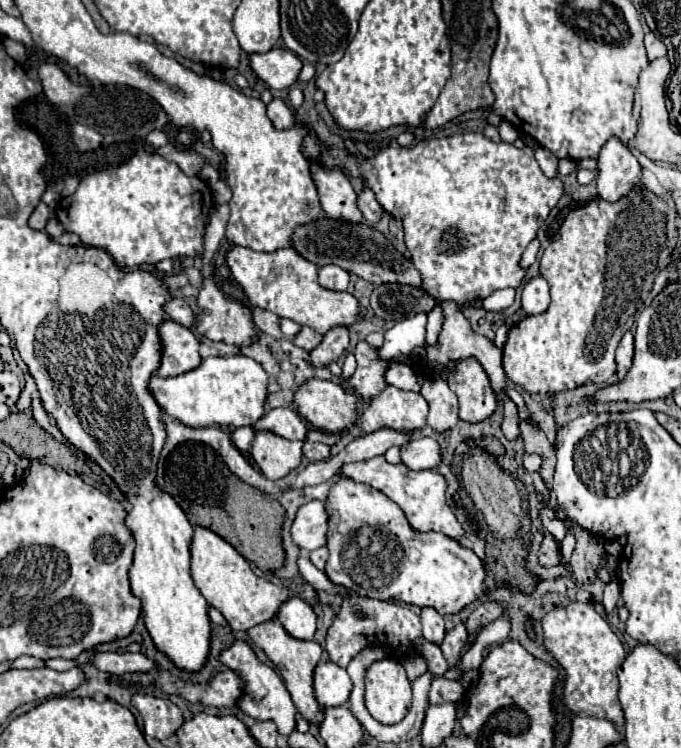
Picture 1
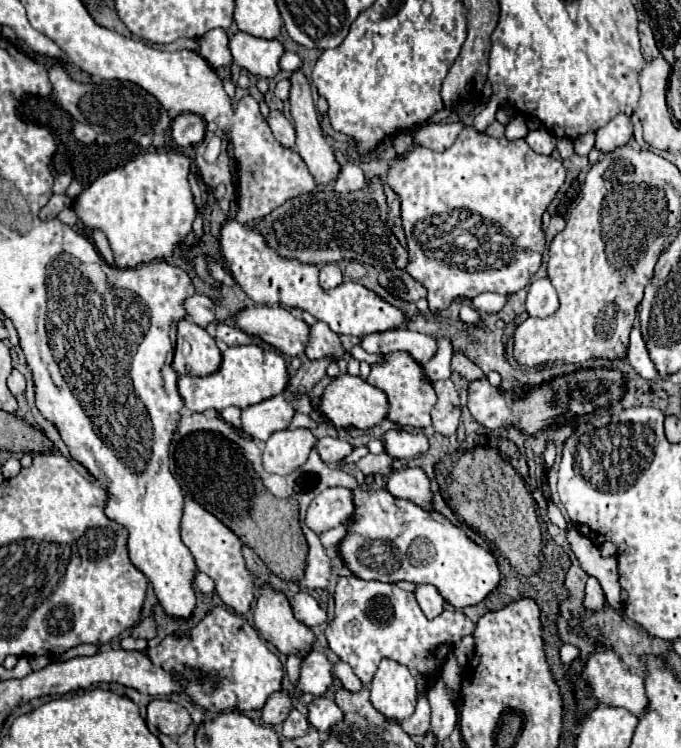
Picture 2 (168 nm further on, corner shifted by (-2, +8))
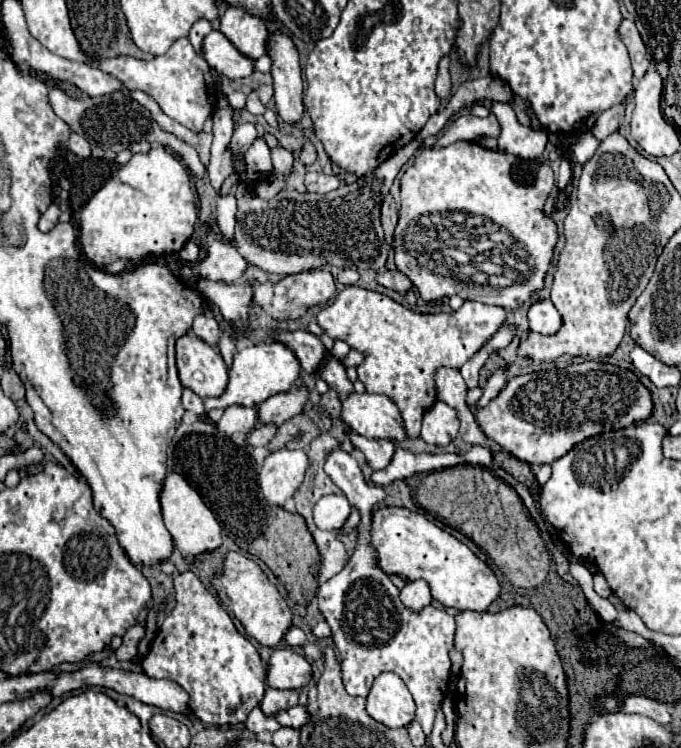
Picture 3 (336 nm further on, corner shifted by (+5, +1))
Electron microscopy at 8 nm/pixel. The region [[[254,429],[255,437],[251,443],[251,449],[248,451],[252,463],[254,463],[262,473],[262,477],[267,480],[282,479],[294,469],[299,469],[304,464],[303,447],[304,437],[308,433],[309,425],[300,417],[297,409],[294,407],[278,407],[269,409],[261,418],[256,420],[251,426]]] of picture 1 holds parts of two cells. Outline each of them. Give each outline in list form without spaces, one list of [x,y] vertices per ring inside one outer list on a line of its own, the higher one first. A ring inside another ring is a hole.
[[[294,407],[269,409],[251,426],[255,432],[272,432],[287,440],[303,440],[309,425]]]
[[[255,432],[248,456],[262,477],[278,480],[304,464],[304,443],[303,440],[287,440],[272,432]]]

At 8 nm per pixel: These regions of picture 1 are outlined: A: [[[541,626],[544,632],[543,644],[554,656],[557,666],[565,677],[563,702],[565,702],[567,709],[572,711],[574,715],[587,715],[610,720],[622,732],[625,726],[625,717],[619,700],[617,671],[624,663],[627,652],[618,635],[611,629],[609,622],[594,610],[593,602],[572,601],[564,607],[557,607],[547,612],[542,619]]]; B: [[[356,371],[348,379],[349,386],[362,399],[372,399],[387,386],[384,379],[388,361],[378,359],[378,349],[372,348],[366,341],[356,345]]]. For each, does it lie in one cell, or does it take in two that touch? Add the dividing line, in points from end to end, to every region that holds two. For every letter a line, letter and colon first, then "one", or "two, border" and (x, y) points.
A: one
B: one

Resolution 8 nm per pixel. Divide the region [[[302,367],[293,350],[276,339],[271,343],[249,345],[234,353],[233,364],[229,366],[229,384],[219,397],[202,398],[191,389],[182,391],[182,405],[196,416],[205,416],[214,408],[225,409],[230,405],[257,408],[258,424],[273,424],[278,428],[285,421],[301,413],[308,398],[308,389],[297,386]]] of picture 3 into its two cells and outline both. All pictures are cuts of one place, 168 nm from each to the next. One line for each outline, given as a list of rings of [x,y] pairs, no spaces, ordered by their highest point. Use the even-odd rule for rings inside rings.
[[[276,339],[271,343],[257,343],[249,345],[241,351],[234,353],[233,364],[229,366],[229,384],[225,392],[219,397],[202,398],[191,389],[184,388],[182,391],[182,405],[187,411],[192,411],[196,416],[205,416],[214,408],[225,409],[230,405],[243,405],[243,407],[257,408],[260,403],[268,400],[272,395],[288,392],[297,387],[302,367],[293,350],[285,343]]]
[[[297,386],[285,393],[272,395],[257,407],[258,424],[273,424],[278,428],[301,413],[308,398],[308,389]]]

